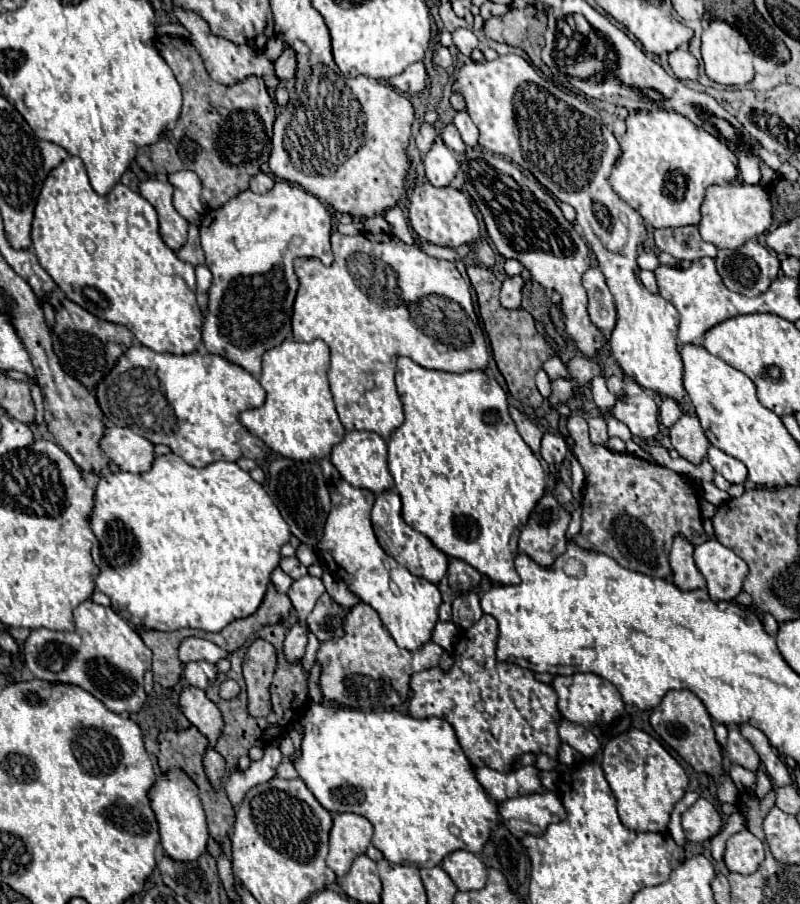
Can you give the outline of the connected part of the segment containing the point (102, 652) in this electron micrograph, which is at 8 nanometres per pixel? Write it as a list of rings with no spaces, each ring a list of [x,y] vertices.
[[[92,600],[82,602],[74,610],[74,630],[70,632],[52,632],[48,628],[32,630],[24,642],[24,658],[36,678],[76,684],[116,714],[138,712],[146,700],[142,678],[150,668],[152,650],[110,606],[100,606]]]

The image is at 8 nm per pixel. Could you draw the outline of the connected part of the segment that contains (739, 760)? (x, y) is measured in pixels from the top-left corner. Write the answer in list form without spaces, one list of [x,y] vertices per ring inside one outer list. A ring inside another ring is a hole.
[[[731,725],[728,728],[728,740],[725,752],[734,764],[740,764],[740,766],[744,766],[744,768],[748,768],[748,770],[752,770],[752,772],[756,772],[758,766],[762,764],[758,752],[756,752],[756,750],[752,748],[752,744],[736,730],[735,725]]]

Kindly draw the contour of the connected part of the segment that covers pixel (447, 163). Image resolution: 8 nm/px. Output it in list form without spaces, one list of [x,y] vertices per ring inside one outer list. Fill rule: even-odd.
[[[440,138],[432,144],[432,148],[424,154],[426,178],[434,186],[448,186],[458,172],[456,152],[450,150]]]

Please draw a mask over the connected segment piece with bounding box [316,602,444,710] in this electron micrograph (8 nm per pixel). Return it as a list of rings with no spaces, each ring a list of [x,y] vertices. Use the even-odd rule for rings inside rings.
[[[360,602],[346,614],[344,636],[322,642],[320,650],[316,652],[316,664],[322,668],[322,696],[332,704],[352,710],[384,710],[400,706],[408,698],[410,676],[418,670],[436,666],[442,652],[444,650],[434,642],[426,642],[416,652],[398,648],[378,618],[376,610]]]

